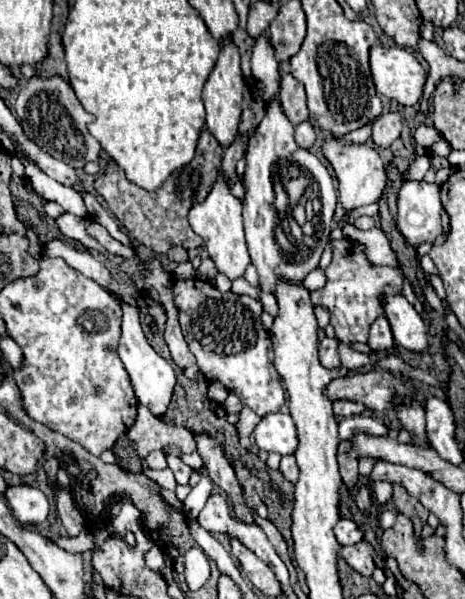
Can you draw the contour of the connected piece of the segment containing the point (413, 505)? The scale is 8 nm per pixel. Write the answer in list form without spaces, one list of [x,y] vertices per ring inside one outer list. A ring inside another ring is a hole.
[[[394,484],[392,500],[394,500],[394,506],[398,508],[398,512],[404,514],[404,516],[408,516],[408,518],[412,520],[414,532],[416,532],[416,536],[420,538],[420,530],[422,530],[422,526],[426,524],[426,518],[428,518],[430,512],[428,512],[416,498],[412,498],[412,496],[406,492],[406,488],[402,488],[402,484]]]

